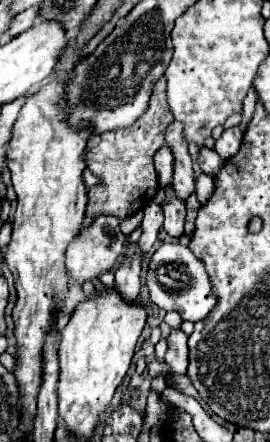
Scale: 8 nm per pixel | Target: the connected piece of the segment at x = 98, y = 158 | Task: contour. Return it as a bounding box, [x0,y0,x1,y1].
[84,78,172,224]

